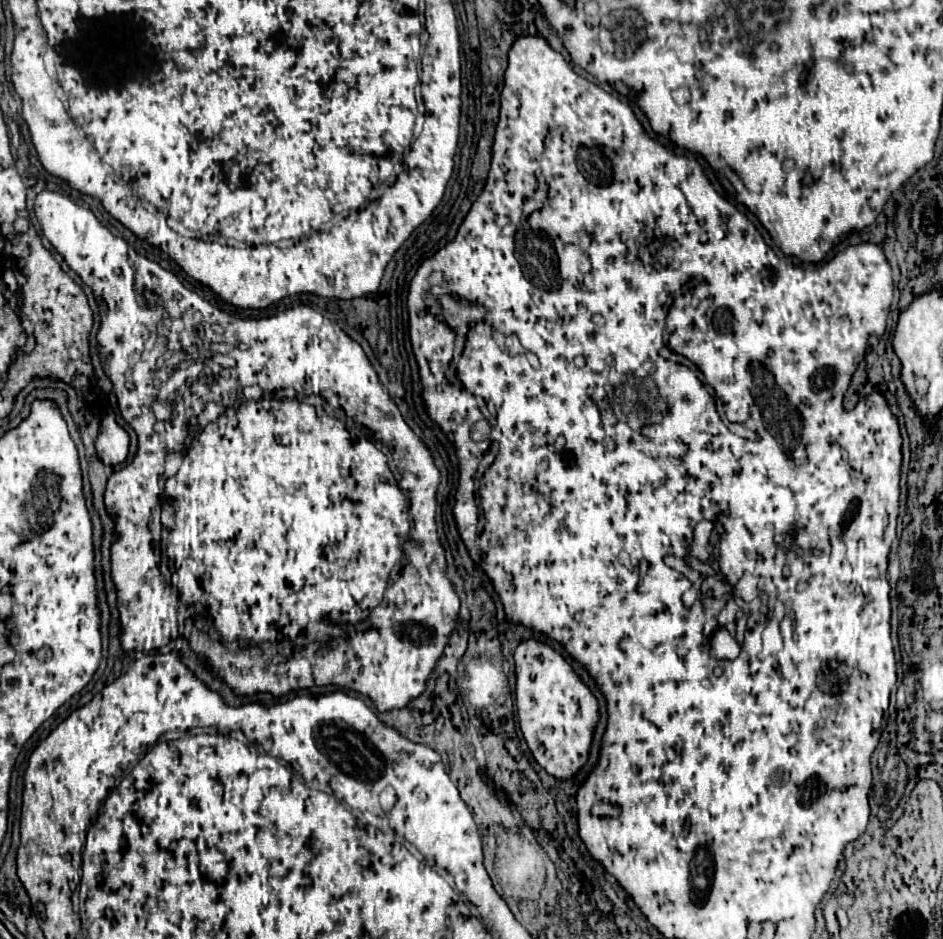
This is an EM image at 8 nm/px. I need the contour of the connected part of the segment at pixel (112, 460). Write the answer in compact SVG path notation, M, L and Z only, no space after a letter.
M107 414L105 420L101 420L101 430L95 440L97 456L103 464L121 464L127 458L129 450L129 436L127 432L117 424L115 414Z

